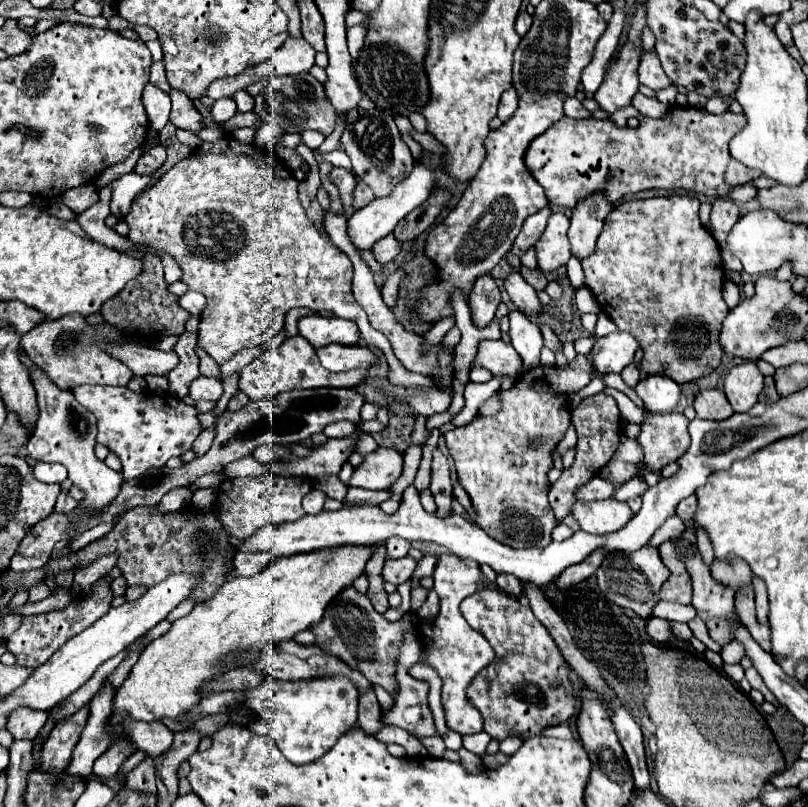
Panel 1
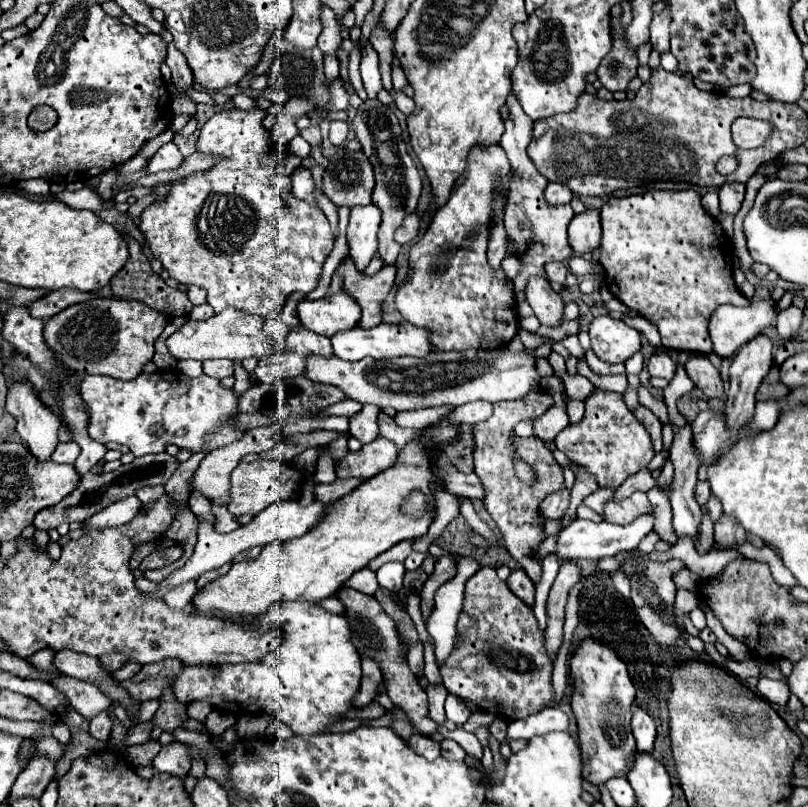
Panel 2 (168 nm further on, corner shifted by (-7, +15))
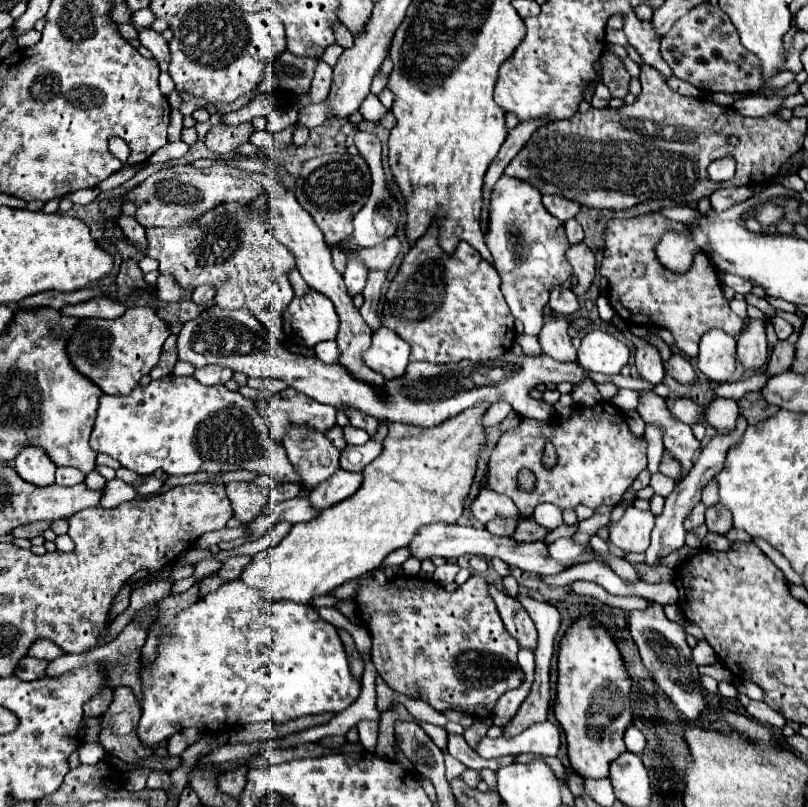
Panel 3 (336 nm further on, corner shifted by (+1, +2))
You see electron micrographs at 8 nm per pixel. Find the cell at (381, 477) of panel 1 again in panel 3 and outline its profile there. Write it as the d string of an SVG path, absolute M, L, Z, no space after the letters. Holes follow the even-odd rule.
M339 468L331 478L327 478L325 482L321 482L317 488L311 490L309 500L317 510L325 510L355 494L355 490L361 486L361 480L363 472L349 472Z

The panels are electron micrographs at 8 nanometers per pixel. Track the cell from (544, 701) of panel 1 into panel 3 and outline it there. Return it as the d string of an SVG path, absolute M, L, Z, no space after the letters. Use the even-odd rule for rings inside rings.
M413 576L393 578L383 588L377 584L377 580L365 580L361 590L355 596L355 602L357 602L357 608L359 608L361 618L365 622L365 628L371 632L371 638L373 638L373 664L375 664L379 676L387 682L389 688L393 688L393 690L397 690L397 692L401 692L401 694L405 694L409 698L419 698L419 700L431 704L439 712L447 710L447 708L451 708L451 710L455 708L455 710L461 710L461 712L471 714L475 718L489 718L497 698L501 694L505 694L507 690L513 690L513 688L521 686L523 680L525 680L525 674L523 674L523 670L517 664L517 652L519 652L517 640L511 634L507 634L507 630L505 630L505 626L501 622L501 616L499 616L499 612L495 608L495 602L489 596L489 584L487 584L487 580L483 576L471 576L455 592L447 592L443 586L435 584L433 580L421 580L421 578L413 578Z

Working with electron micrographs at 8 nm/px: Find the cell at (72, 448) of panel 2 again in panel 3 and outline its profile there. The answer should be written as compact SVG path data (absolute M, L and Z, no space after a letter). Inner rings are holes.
M59 466L57 472L55 472L55 478L57 478L57 484L61 484L61 486L73 486L73 484L83 482L85 480L85 474L81 474L77 468Z

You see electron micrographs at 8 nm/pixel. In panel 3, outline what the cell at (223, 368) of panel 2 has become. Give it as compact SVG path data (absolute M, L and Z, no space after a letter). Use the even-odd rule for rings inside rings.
M205 366L201 370L195 370L195 374L193 374L193 378L197 378L205 386L225 384L231 376L233 376L233 372L229 368L221 368L221 366Z

